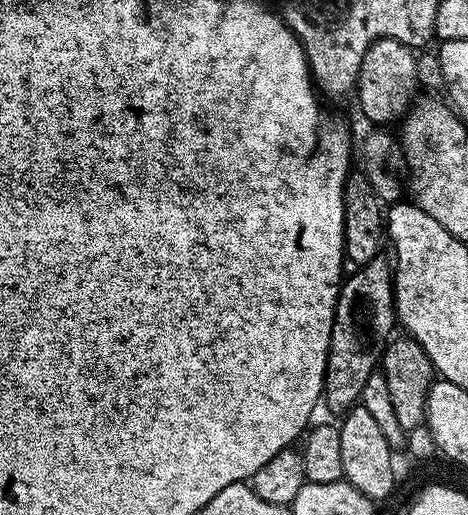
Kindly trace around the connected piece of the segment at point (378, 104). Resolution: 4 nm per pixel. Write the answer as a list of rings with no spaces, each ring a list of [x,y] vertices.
[[[376,40],[370,50],[366,50],[355,95],[360,96],[360,108],[366,119],[376,123],[373,125],[388,126],[391,125],[388,124],[391,120],[399,121],[409,115],[418,96],[417,59],[417,53],[413,49],[397,40]]]

